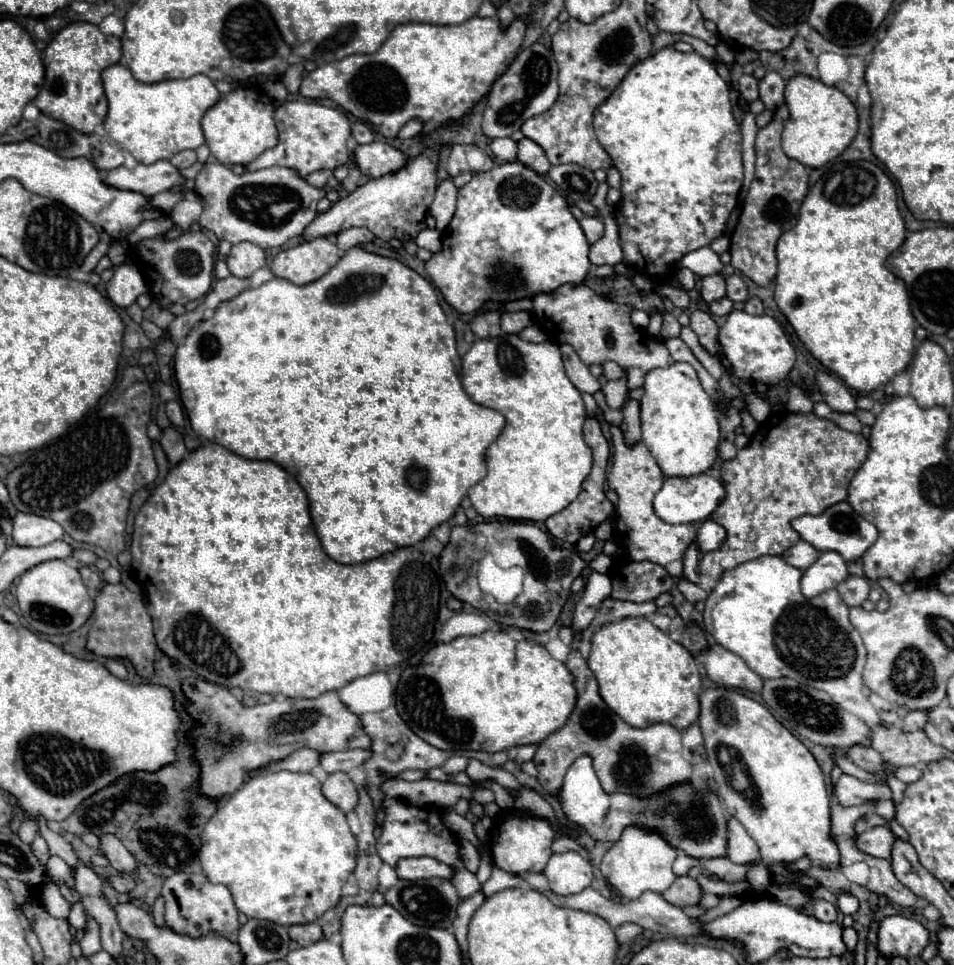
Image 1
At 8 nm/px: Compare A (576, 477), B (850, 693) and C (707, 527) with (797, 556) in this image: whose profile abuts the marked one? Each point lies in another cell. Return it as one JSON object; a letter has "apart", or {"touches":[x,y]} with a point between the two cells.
{"A":"apart","B":{"touches":[792,564]},"C":"apart"}

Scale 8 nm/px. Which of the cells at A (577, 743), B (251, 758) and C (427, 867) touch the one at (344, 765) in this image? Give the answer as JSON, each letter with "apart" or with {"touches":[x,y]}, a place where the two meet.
{"A":"apart","B":{"touches":[334,751]},"C":"apart"}

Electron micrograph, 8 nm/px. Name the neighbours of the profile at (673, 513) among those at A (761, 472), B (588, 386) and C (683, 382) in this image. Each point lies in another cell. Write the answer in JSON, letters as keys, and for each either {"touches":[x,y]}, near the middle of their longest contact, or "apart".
{"A":{"touches":[724,496]},"B":"apart","C":{"touches":[687,476]}}

